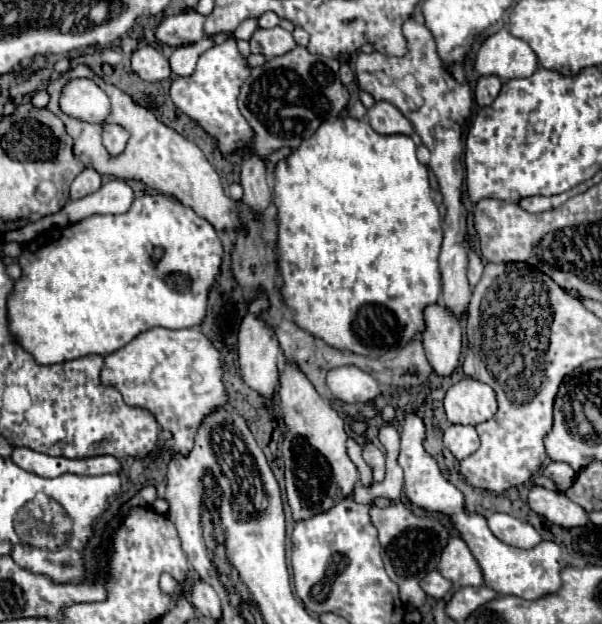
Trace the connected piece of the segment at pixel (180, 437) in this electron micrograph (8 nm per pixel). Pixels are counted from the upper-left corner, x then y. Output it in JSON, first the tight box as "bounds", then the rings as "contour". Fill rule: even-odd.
{"bounds":[101,329,229,455],"contour":[[[149,329],[113,355],[105,357],[101,381],[115,385],[131,407],[147,409],[163,429],[171,431],[169,455],[189,455],[203,419],[229,405],[223,385],[223,361],[217,347],[201,329]]]}

